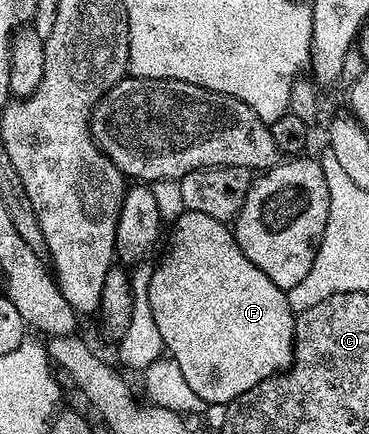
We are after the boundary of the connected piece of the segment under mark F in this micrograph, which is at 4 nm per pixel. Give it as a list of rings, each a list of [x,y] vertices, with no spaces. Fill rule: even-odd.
[[[185,210],[176,217],[171,228],[173,244],[156,273],[146,281],[150,310],[162,334],[167,355],[178,362],[178,370],[182,370],[194,394],[198,394],[205,405],[227,406],[246,394],[246,390],[258,386],[258,382],[284,371],[292,363],[296,316],[287,291],[274,286],[274,282],[242,254],[233,229],[225,221],[210,218],[210,214]]]

